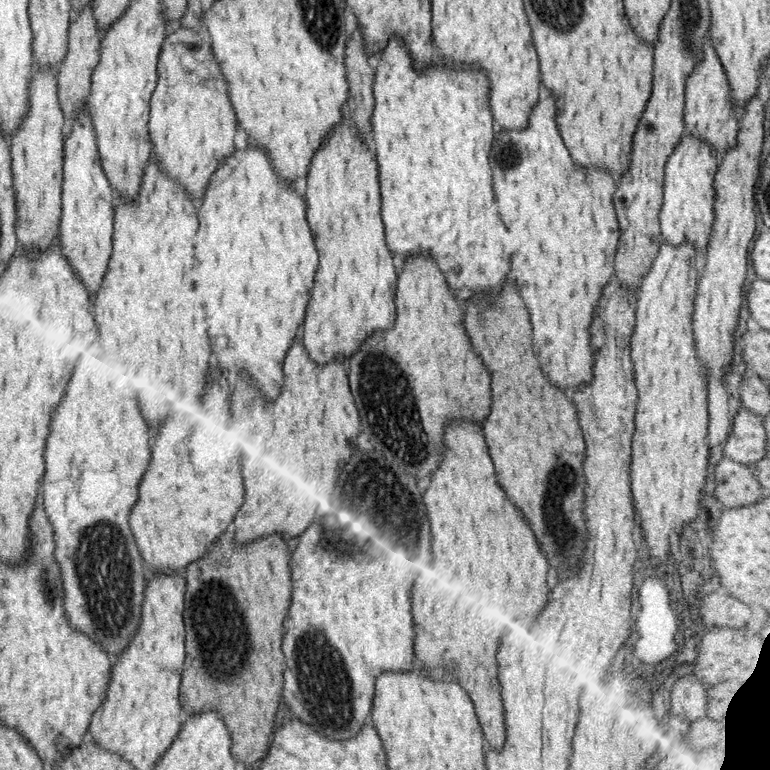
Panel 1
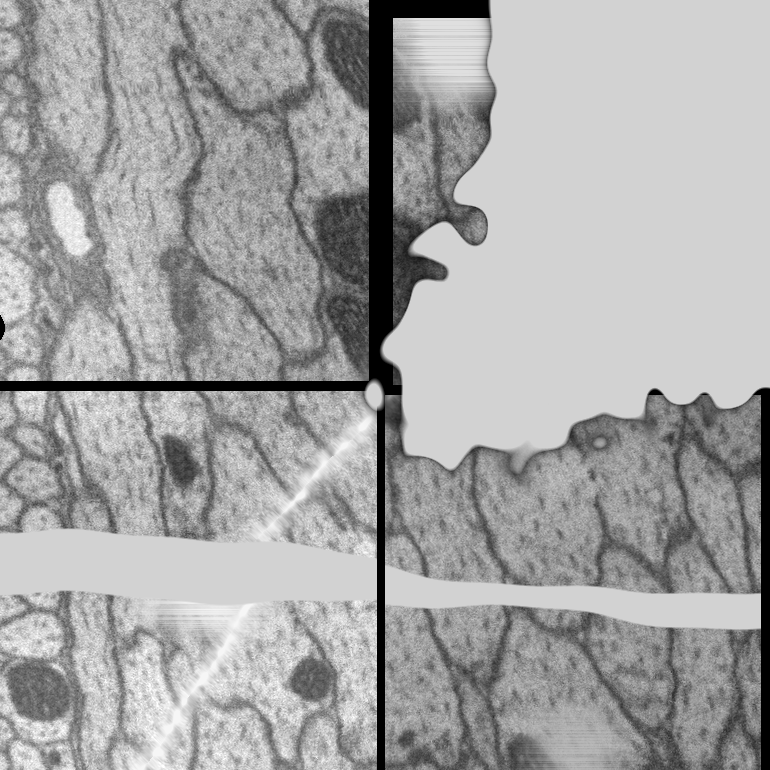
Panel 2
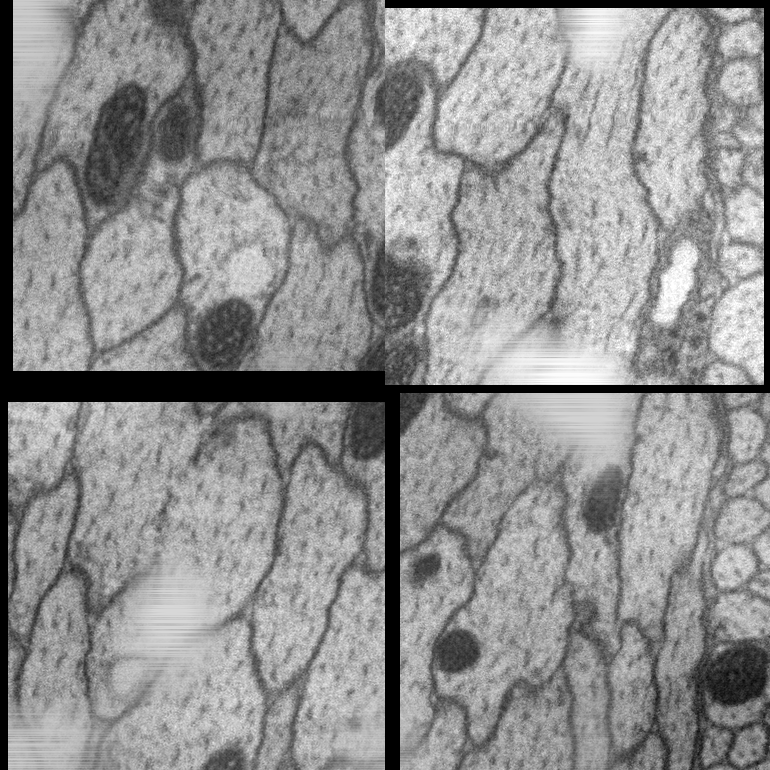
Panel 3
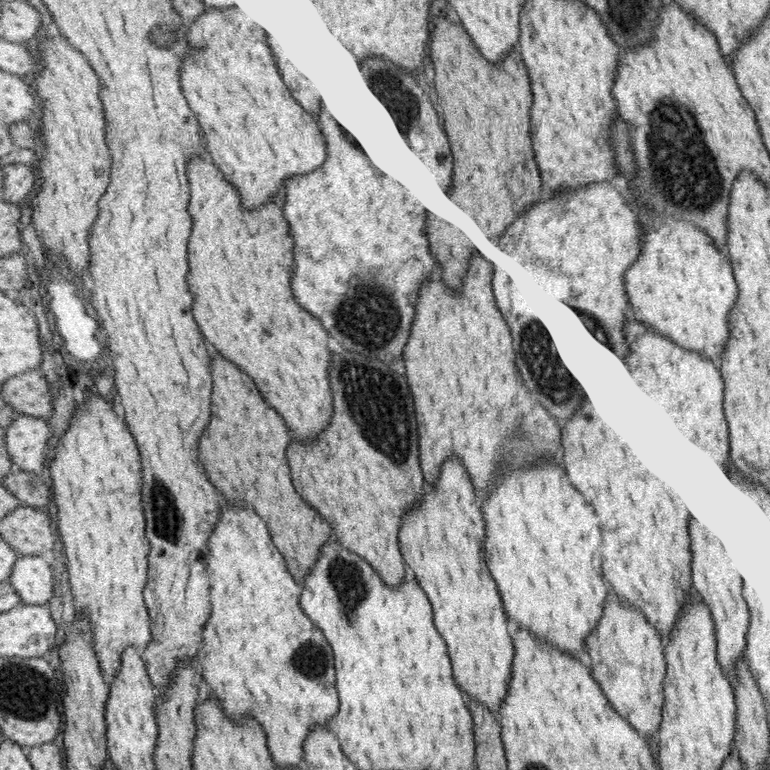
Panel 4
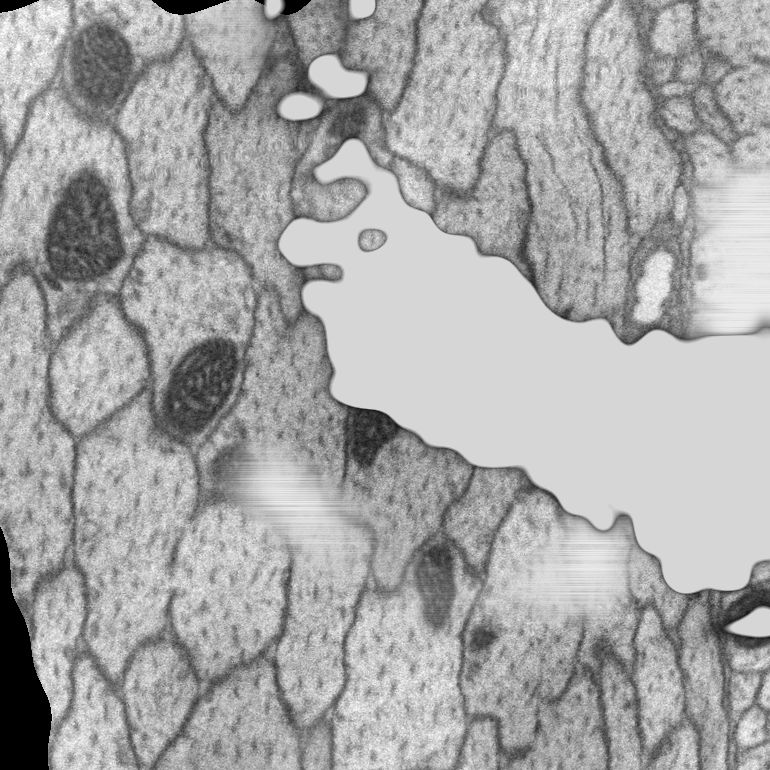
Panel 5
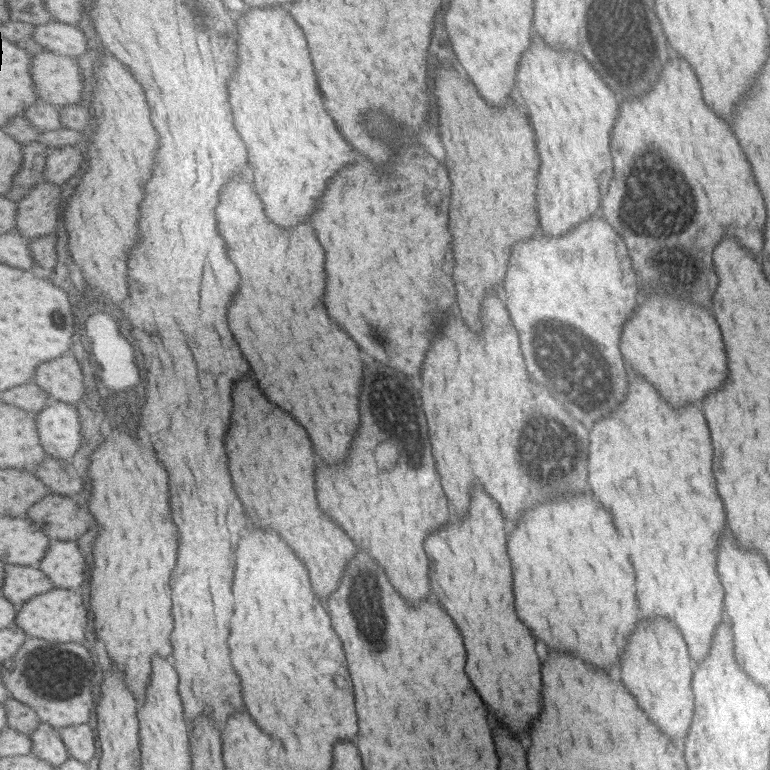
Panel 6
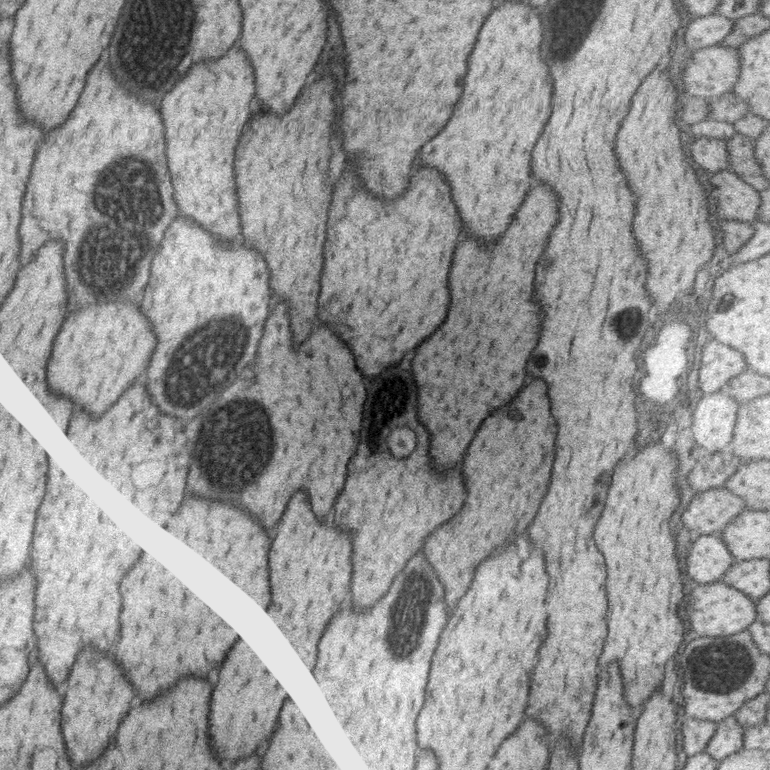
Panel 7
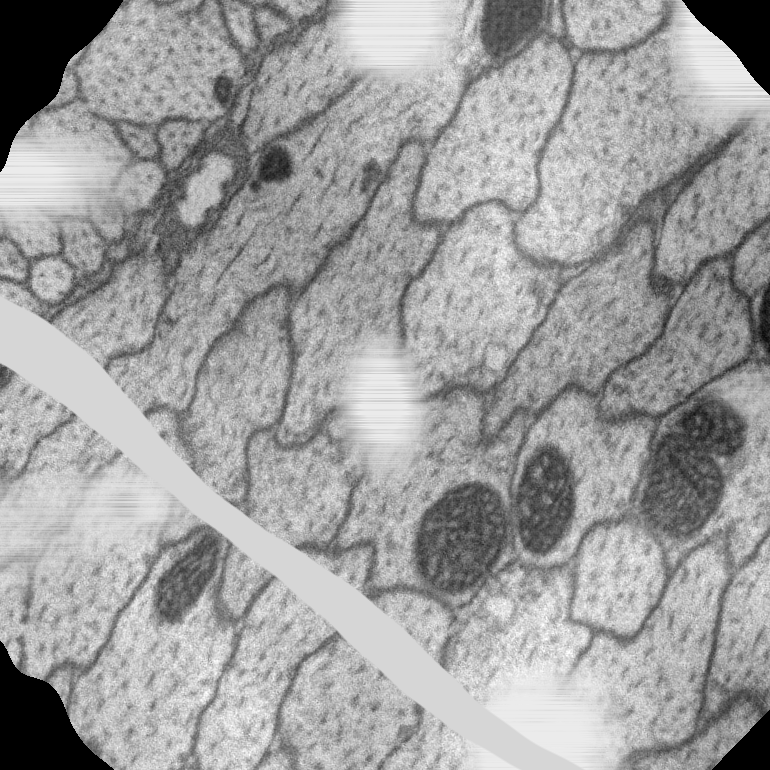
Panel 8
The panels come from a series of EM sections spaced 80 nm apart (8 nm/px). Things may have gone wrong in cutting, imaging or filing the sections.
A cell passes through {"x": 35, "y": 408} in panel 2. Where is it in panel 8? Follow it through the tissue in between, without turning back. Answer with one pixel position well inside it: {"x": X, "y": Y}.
{"x": 138, "y": 187}

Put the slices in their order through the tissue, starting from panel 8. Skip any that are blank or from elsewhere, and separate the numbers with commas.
8, 7, 6, 5, 4, 3, 2, 1

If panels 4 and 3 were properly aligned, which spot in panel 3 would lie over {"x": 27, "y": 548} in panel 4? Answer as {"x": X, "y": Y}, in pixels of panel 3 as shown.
{"x": 737, "y": 538}

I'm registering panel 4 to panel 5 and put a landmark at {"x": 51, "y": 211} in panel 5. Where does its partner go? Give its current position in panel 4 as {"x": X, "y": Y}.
{"x": 707, "y": 147}

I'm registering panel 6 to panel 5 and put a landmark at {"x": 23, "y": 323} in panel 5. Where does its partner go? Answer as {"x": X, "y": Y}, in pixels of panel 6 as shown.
{"x": 732, "y": 269}

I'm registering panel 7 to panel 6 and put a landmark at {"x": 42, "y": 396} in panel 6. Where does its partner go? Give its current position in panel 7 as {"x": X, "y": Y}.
{"x": 741, "y": 384}

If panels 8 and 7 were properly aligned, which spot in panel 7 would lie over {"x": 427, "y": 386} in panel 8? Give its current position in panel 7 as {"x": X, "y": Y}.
{"x": 362, "y": 372}

